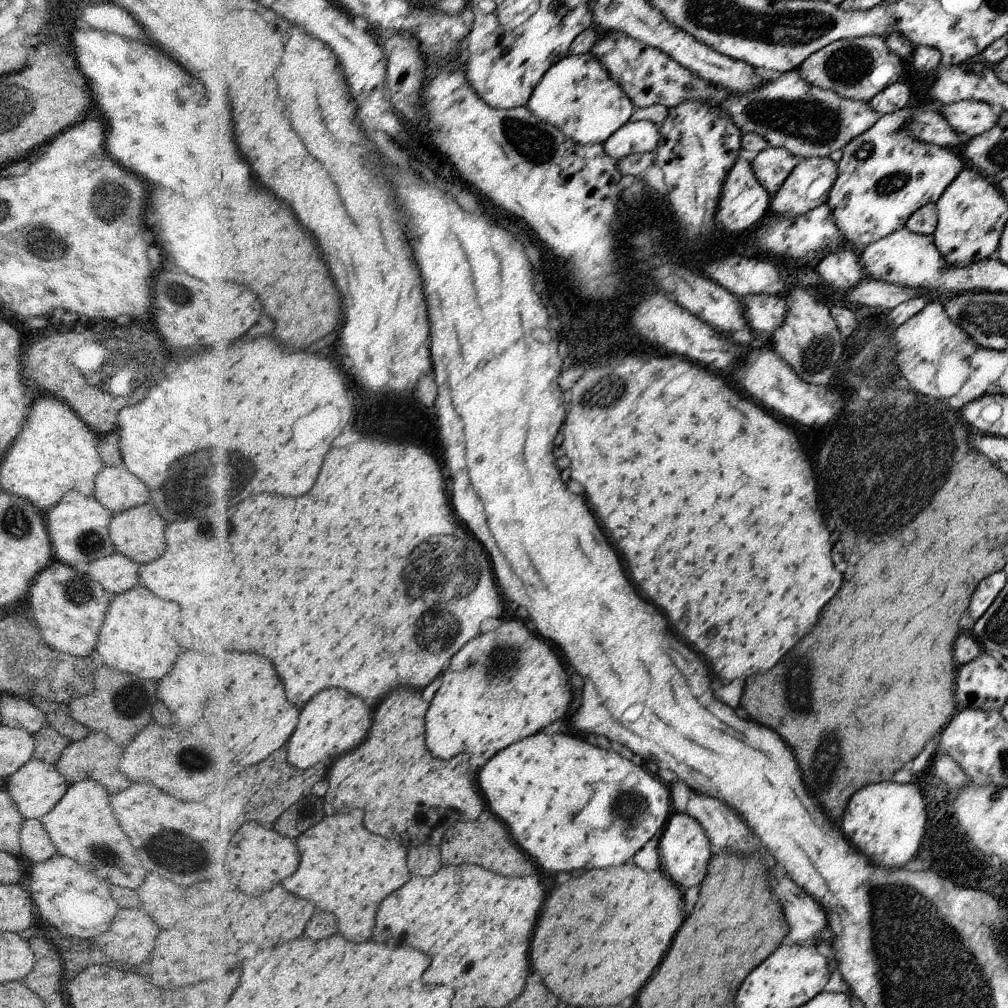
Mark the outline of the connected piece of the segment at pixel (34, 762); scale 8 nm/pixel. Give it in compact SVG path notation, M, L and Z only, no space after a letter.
M34 757L6 780L4 788L25 819L41 819L69 787L55 765Z

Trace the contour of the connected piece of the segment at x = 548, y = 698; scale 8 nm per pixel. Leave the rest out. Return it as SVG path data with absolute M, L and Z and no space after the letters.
M500 628L480 634L464 644L451 662L450 670L442 676L442 688L427 716L427 742L432 752L443 760L452 760L464 753L500 752L560 720L572 702L568 674L552 646L542 638L536 640L536 644L514 646L514 650L522 650L520 654L530 658L520 660L520 666L516 664L512 676L488 676L486 664L478 662L478 656L488 656L488 652L498 644L498 634L502 634Z

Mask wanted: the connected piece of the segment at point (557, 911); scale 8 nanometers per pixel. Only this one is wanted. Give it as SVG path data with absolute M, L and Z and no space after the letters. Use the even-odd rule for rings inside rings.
M624 864L620 868L606 868L606 870L588 870L584 872L580 878L572 878L570 882L566 882L564 886L552 890L552 894L547 896L544 903L543 911L540 913L540 920L536 927L535 938L532 939L531 944L531 960L532 970L538 972L543 978L543 983L559 998L561 1005L568 1005L570 1007L608 1007L610 1005L619 1005L624 998L636 994L640 988L646 986L646 980L651 978L654 974L652 970L662 963L662 954L668 950L670 942L672 942L672 936L674 932L679 932L678 928L683 926L684 914L680 912L680 900L682 900L682 894L678 890L678 886L674 886L666 874L662 874L662 869L658 868L653 871L640 870L632 864ZM560 916L570 916L570 926L562 926L562 932L560 932Z

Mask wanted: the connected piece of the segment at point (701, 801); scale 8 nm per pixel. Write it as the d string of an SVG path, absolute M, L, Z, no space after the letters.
M690 792L686 811L703 825L711 840L711 856L718 856L720 851L736 850L750 854L758 846L758 838L744 824L744 820L722 800L710 798L698 792Z

